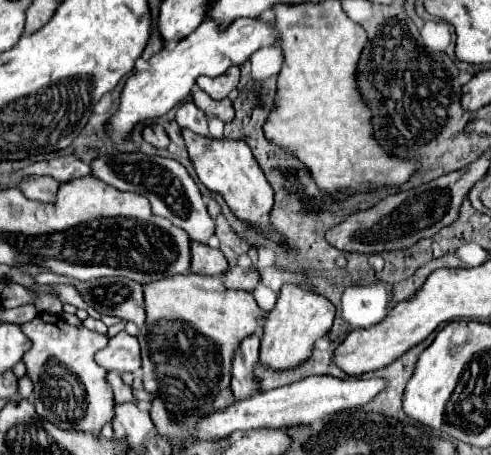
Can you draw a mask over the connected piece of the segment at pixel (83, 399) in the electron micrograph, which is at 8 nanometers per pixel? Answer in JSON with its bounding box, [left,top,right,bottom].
[21,313,115,437]

